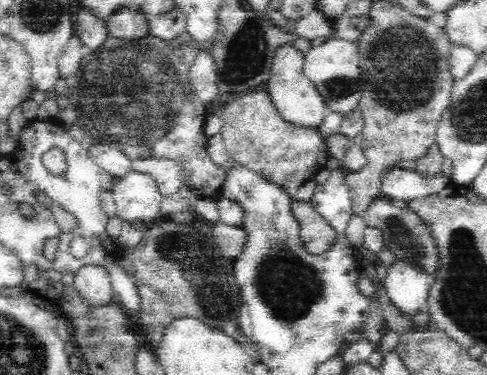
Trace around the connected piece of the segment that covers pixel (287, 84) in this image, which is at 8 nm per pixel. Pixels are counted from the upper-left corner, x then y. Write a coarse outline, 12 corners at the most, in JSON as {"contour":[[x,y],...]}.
{"contour":[[285,42],[265,84],[287,122],[321,128],[325,96],[305,56]]}

